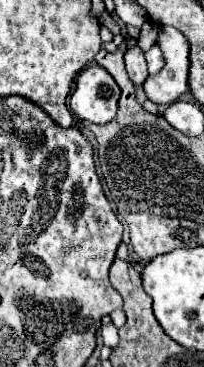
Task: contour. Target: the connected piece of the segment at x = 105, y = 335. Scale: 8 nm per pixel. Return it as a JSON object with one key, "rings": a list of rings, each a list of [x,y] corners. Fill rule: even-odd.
{"rings":[[[110,323],[110,325],[104,325],[104,327],[100,329],[100,335],[102,335],[102,341],[104,341],[106,347],[114,349],[114,347],[118,345],[118,329],[116,329],[112,323]]]}

